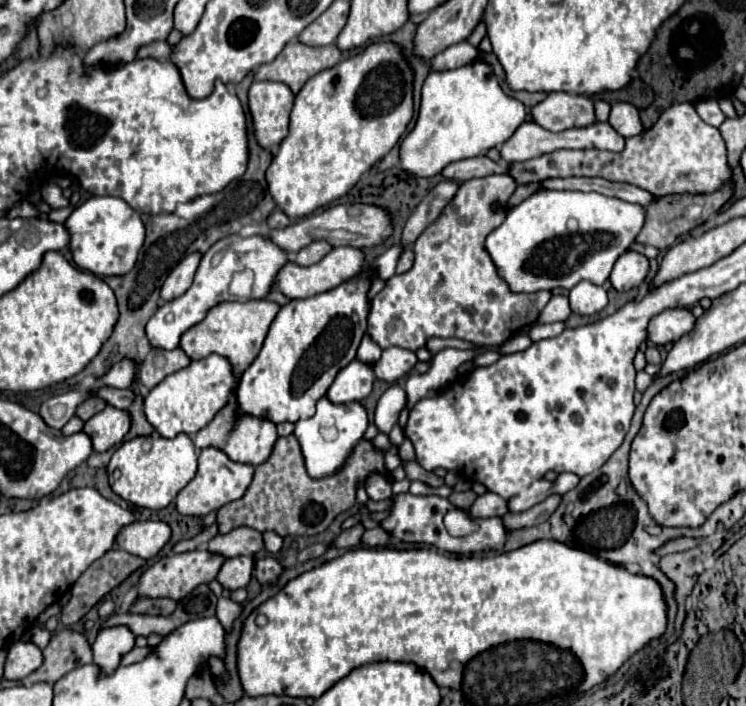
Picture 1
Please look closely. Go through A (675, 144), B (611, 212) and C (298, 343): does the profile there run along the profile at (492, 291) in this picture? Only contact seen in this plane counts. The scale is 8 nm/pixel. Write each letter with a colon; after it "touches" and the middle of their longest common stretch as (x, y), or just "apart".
A: touches (513, 179)
B: touches (496, 266)
C: touches (367, 317)

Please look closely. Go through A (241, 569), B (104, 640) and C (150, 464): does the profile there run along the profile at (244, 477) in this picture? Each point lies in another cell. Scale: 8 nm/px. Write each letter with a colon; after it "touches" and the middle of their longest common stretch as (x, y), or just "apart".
A: apart
B: apart
C: touches (190, 480)

